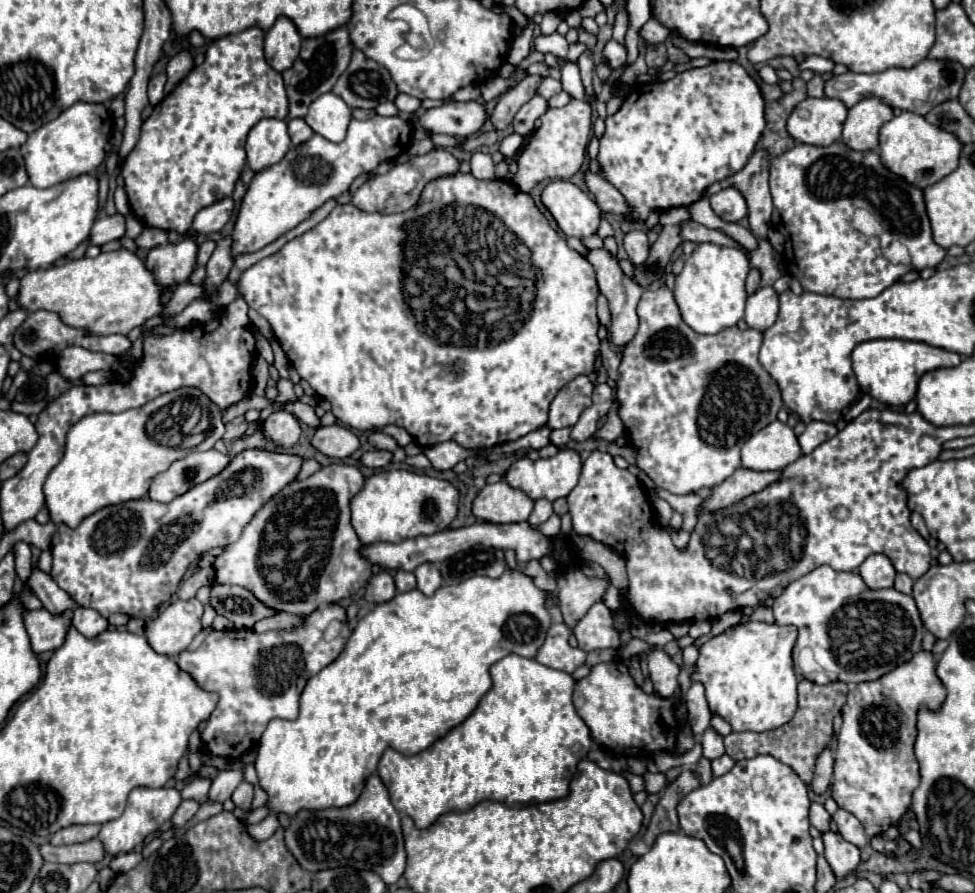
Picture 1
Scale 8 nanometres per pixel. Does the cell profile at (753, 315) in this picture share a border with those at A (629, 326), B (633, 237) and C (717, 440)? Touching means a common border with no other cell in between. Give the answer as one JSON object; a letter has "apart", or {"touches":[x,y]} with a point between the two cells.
{"A":"apart","B":"apart","C":{"touches":[756,329]}}

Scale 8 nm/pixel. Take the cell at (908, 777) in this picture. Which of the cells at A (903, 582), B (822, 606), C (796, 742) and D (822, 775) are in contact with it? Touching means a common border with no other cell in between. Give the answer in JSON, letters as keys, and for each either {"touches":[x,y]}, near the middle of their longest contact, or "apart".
{"A":"apart","B":{"touches":[890,670]},"C":{"touches":[845,699]},"D":{"touches":[833,770]}}

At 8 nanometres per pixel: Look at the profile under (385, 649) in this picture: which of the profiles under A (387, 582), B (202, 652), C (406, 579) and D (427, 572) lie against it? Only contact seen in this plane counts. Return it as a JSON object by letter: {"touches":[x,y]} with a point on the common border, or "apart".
{"A":{"touches":[385,601]},"B":{"touches":[303,689]},"C":{"touches":[408,590]},"D":{"touches":[425,593]}}

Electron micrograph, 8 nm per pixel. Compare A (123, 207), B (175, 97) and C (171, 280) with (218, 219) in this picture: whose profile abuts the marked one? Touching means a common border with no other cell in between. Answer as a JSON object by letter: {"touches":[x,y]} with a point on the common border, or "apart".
{"A":"apart","B":{"touches":[206,207]},"C":{"touches":[195,232]}}

